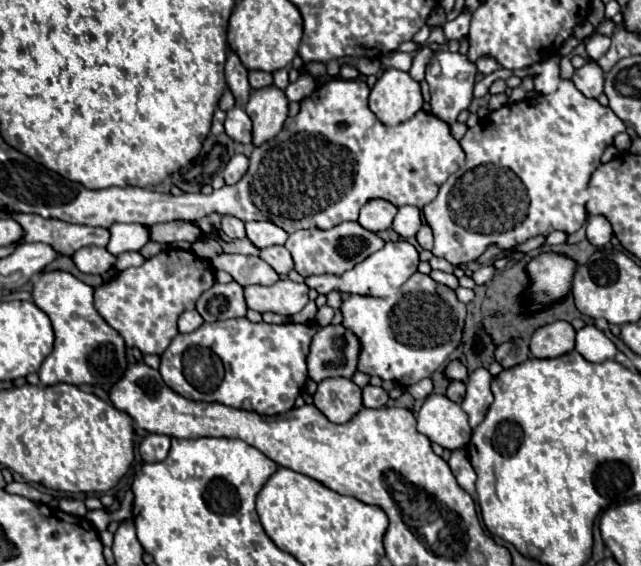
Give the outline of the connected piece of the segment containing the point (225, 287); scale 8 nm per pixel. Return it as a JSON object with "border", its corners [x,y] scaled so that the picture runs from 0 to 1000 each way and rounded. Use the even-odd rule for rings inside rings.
{"border":[[[368,498],[359,502],[334,502],[321,512],[309,534],[306,548],[321,569],[334,565],[359,565],[384,558],[384,534],[378,519],[378,505]]]}

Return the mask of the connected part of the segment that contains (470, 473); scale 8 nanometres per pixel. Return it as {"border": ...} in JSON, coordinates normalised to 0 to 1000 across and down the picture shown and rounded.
{"border":[[[705,795],[705,806],[702,806],[699,820],[702,820],[702,830],[705,830],[708,841],[711,841],[711,852],[715,852],[727,869],[733,869],[733,873],[743,880],[743,866],[739,866],[743,834],[739,834],[733,813],[730,813],[727,795]]]}

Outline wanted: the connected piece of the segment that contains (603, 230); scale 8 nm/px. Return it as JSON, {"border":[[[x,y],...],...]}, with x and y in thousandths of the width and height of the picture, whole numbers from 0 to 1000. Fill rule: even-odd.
{"border":[[[920,382],[917,399],[914,399],[914,417],[920,431],[942,435],[955,420],[955,399],[942,382]]]}

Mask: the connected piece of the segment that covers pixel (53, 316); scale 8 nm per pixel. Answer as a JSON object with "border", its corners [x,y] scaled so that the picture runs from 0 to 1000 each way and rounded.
{"border":[[[81,477],[81,481],[62,481],[53,488],[53,509],[50,509],[50,527],[53,537],[72,551],[72,558],[81,569],[84,580],[84,618],[81,625],[66,640],[62,650],[62,675],[69,682],[81,682],[90,675],[103,675],[103,678],[162,678],[162,682],[175,682],[197,654],[197,611],[190,594],[172,580],[165,572],[165,565],[153,555],[150,541],[147,541],[147,509],[131,502],[128,495],[122,495],[119,488],[112,488],[109,481],[100,477]]]}

